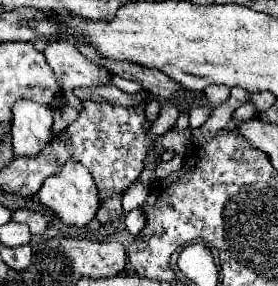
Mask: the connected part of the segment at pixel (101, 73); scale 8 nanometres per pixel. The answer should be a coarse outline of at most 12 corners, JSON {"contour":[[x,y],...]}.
{"contour":[[52,41],[44,57],[62,85],[68,105],[82,109],[76,87],[110,83],[110,73],[76,51]]}

